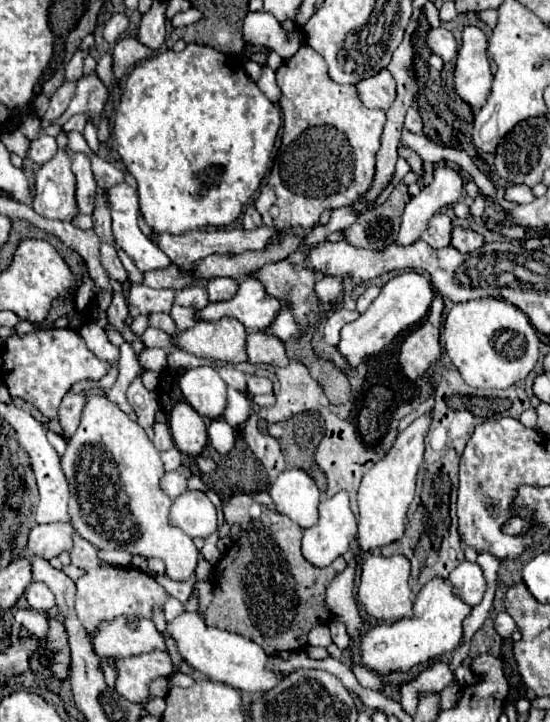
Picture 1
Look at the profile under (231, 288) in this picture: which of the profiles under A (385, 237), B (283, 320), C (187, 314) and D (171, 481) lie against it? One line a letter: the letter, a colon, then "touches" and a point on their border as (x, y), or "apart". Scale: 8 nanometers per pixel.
A: apart
B: apart
C: apart
D: apart

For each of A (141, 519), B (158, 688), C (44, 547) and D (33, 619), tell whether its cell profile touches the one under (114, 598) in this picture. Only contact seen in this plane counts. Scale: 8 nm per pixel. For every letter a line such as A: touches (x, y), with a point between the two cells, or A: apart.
A: touches (86, 539)
B: apart
C: touches (72, 541)
D: apart

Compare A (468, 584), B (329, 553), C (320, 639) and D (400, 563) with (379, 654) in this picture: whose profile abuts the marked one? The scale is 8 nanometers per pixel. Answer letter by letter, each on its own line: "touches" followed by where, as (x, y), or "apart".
A: touches (458, 594)
B: apart
C: apart
D: touches (404, 617)

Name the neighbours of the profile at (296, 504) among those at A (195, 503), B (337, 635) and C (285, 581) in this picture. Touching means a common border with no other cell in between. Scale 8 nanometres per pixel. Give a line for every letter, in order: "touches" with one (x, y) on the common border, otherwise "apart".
A: apart
B: apart
C: touches (288, 517)

